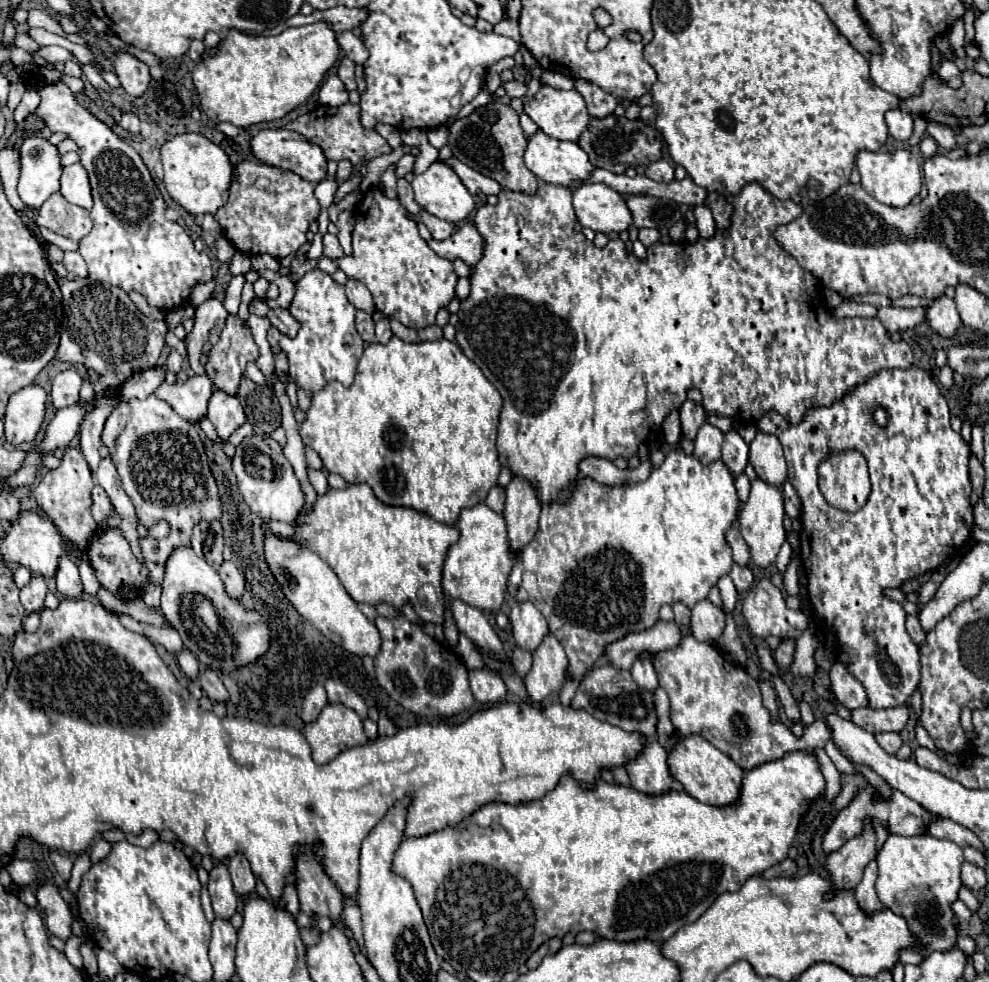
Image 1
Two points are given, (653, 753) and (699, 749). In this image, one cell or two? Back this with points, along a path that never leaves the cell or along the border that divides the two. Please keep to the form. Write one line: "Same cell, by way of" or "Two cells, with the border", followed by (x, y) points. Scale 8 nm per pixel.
Two cells, with the border (668, 753), (670, 772), (682, 784), (684, 791)

